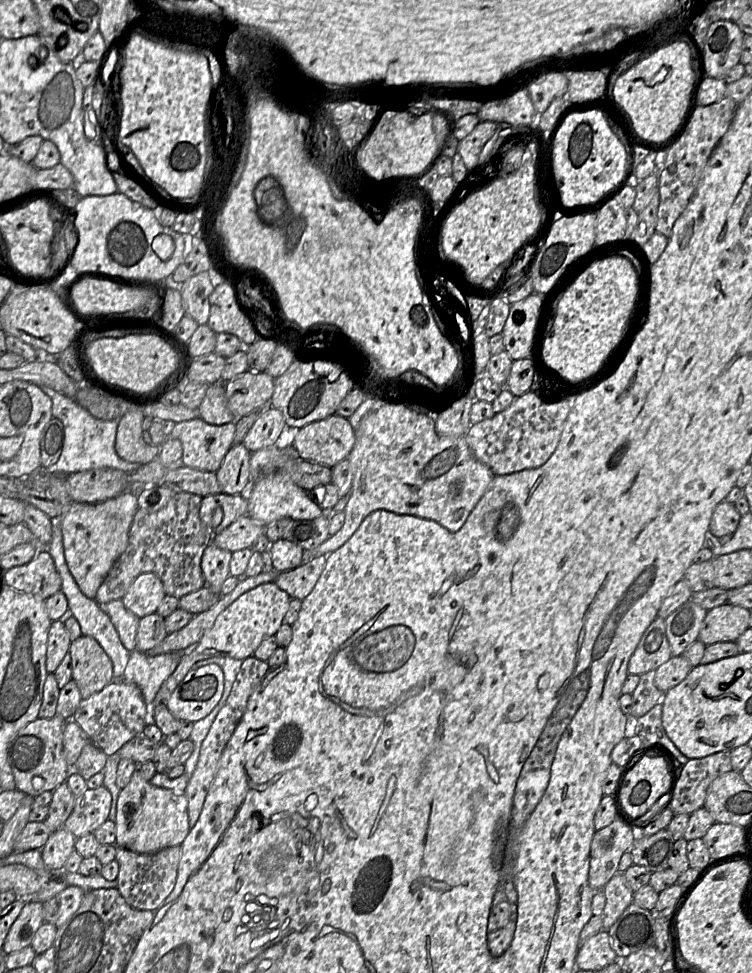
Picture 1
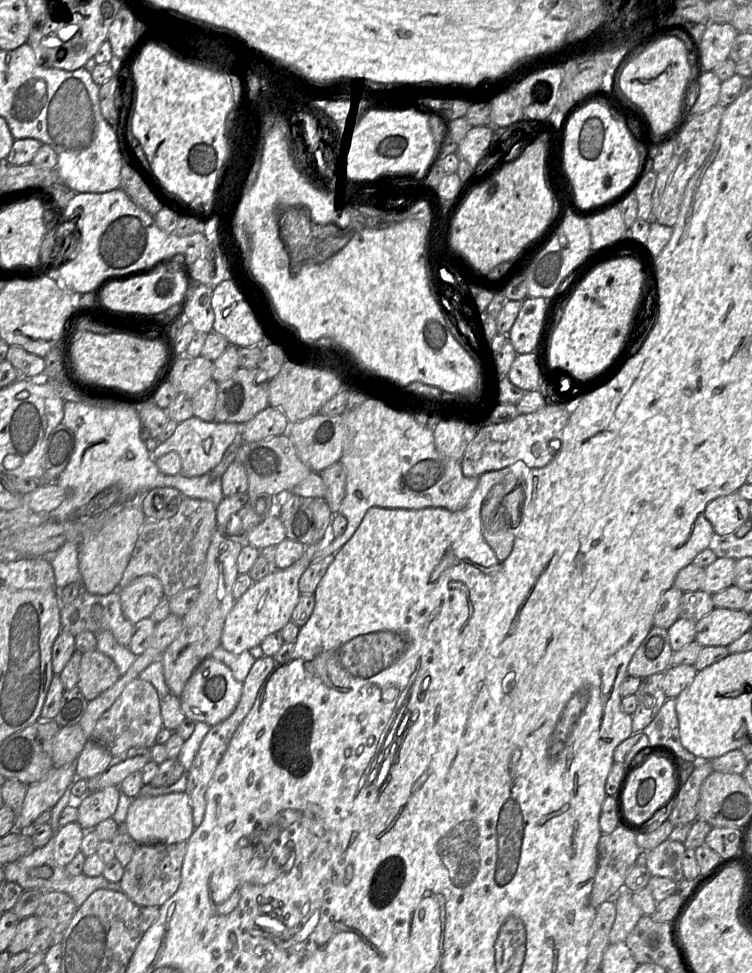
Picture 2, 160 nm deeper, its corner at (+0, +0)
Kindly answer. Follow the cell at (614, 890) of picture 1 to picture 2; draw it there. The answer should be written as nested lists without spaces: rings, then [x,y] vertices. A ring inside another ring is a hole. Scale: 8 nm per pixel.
[[[622,890],[614,899],[616,917],[609,934],[610,944],[625,942],[628,935],[644,915],[640,908],[633,902],[632,893]]]

